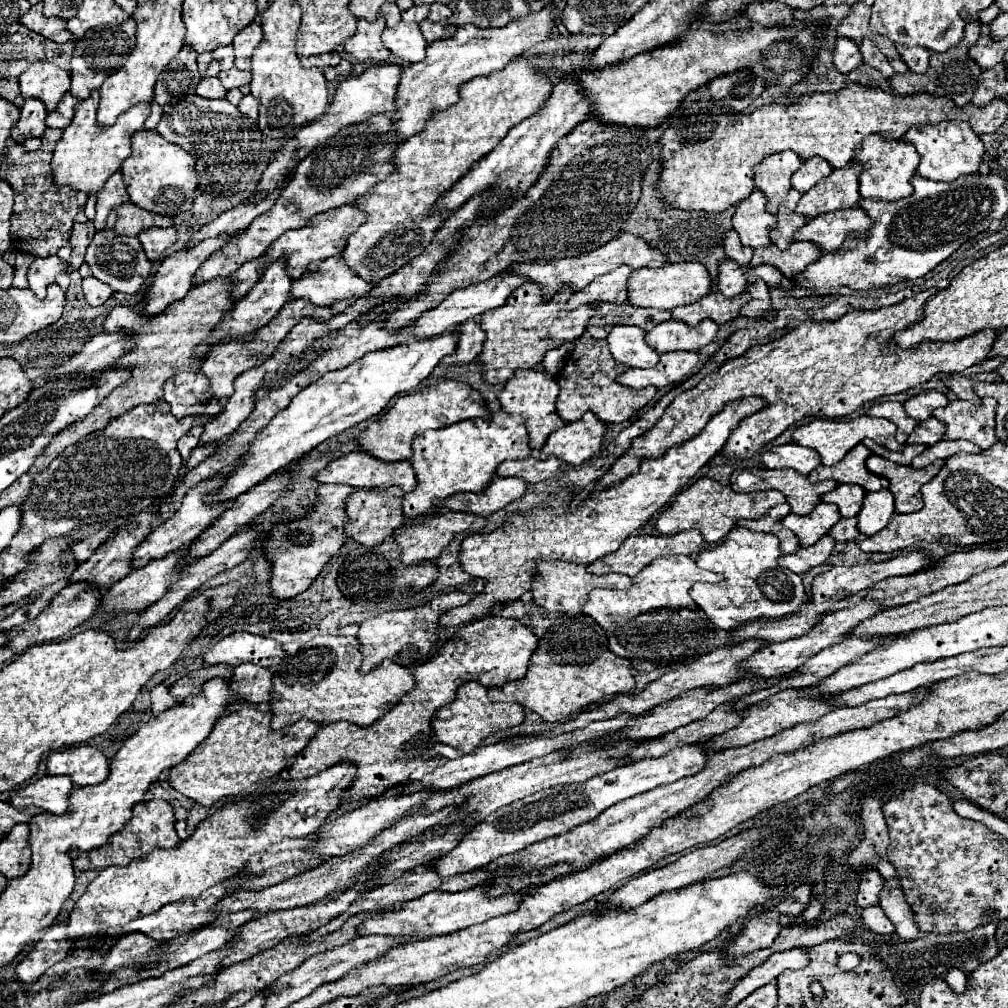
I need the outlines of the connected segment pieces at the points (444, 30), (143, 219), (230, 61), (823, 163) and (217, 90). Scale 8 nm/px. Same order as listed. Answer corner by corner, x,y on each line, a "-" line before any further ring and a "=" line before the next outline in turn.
422,21
420,23
420,31
422,31
422,35
424,35
424,39
428,41
428,43
432,43
432,41
436,41
436,39
446,39
448,35
452,35
454,31
456,31
456,27
454,25
442,25
442,23
432,23
432,21
=
124,203
118,209
118,219
116,219
114,231
118,235
136,237
142,229
148,229
148,227
170,227
170,225
172,225
170,217
152,215
150,211
144,211
140,207
136,207
134,203
=
232,45
220,46
212,53
214,57
217,57
221,71
227,71
234,67
234,49
=
812,157
802,163
802,167
792,175
792,187
800,193
806,193
810,187
814,187
820,179
828,177
832,171
832,165
822,157
=
206,77
198,83
198,89
196,89
196,95
204,97
206,99
223,99
226,97
227,90
222,87
220,79
218,77

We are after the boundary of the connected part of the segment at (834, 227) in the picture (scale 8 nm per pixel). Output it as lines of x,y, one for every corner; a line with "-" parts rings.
854,205
850,209
822,213
810,219
796,231
794,239
812,241
824,253
832,253
840,249
840,243
844,243
848,235
868,235
868,227
872,227
872,219
868,219
868,215
864,215
864,211

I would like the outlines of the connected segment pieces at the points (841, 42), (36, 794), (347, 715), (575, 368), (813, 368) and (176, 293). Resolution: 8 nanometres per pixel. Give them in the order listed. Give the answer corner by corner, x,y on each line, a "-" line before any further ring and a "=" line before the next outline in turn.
838,37
836,41
836,51
834,51
834,65
840,73
850,73
858,65
862,65
862,53
858,45
846,37
=
44,775
34,783
28,783
28,785
22,785
18,789
14,789
10,793
10,803
14,807
18,807
18,809
34,805
34,807
40,807
40,809
44,809
48,813
62,815
62,813
68,813
68,799
70,799
70,791
72,789
74,789
74,785
68,779
68,775
=
340,635
314,637
298,653
288,655
276,667
272,679
272,729
284,729
300,719
310,719
320,725
350,721
360,727
370,727
416,687
414,675
398,663
386,661
368,675
360,675
360,663
362,651
358,639
=
584,333
576,341
574,351
566,359
560,375
556,377
560,385
560,395
556,401
558,415
566,423
580,419
586,411
592,411
604,423
628,421
638,409
642,409
654,397
656,387
632,389
632,387
624,387
622,383
616,383
618,375
622,375
626,369
628,367
624,367
624,363
616,363
616,359
612,359
606,339
592,339
588,333
=
932,287
876,311
848,311
836,321
804,321
792,333
766,345
754,345
742,357
726,361
718,371
706,375
706,379
702,379
694,389
680,393
658,419
656,427
640,435
640,439
634,439
632,447
620,457
620,461
616,461
608,473
594,483
590,495
598,495
600,491
606,491
606,487
622,483
640,469
644,459
662,457
668,447
680,447
694,439
726,403
736,399
766,399
766,407
742,419
720,451
720,457
742,461
752,459
762,447
804,417
842,419
864,403
914,389
938,373
960,373
984,361
990,353
992,341
996,339
996,331
992,329
984,329
954,343
922,343
914,349
900,349
892,343
892,335
896,331
922,319
924,303
936,291
938,289
=
204,239
204,243
196,243
196,247
184,247
172,255
168,255
160,267
158,267
158,273
152,281
152,285
148,287
144,299
146,299
146,307
144,307
144,313
146,315
158,315
162,313
170,303
186,297
186,293
194,287
194,275
198,271
198,267
208,259
208,255
212,255
216,249
224,247
224,243
230,241
230,239

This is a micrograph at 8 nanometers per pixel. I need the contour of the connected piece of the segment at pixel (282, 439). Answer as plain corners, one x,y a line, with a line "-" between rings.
442,333
418,343
372,351
340,371
322,375
322,379
310,383
304,391
300,391
300,395
296,395
292,403
280,411
264,431
258,433
248,453
242,457
244,465
228,477
228,483
214,499
236,499
240,493
252,489
268,475
284,469
288,463
312,451
322,441
358,425
364,419
378,415
388,405
390,397
414,389
432,373
444,355
452,355
452,351
456,351
458,339
460,333

